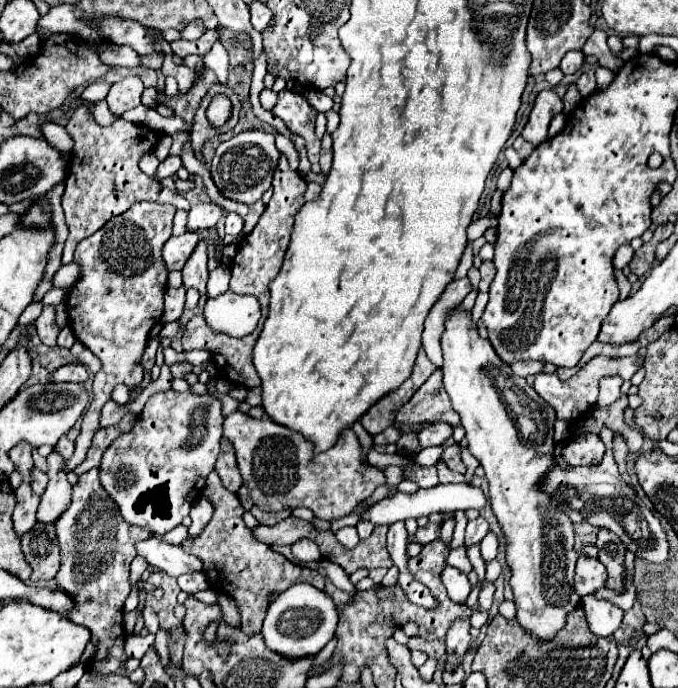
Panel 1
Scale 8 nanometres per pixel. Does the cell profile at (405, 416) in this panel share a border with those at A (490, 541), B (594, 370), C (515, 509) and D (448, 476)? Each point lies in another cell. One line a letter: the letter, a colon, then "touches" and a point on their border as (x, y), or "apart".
A: apart
B: apart
C: touches (449, 397)
D: apart

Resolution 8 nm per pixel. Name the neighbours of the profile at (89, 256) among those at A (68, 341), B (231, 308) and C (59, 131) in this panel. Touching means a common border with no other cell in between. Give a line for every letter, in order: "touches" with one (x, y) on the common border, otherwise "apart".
A: touches (72, 331)
B: apart
C: apart

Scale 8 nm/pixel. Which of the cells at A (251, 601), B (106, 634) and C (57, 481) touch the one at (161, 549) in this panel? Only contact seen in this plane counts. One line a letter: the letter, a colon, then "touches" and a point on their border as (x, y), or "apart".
A: touches (193, 555)
B: touches (140, 540)
C: apart

